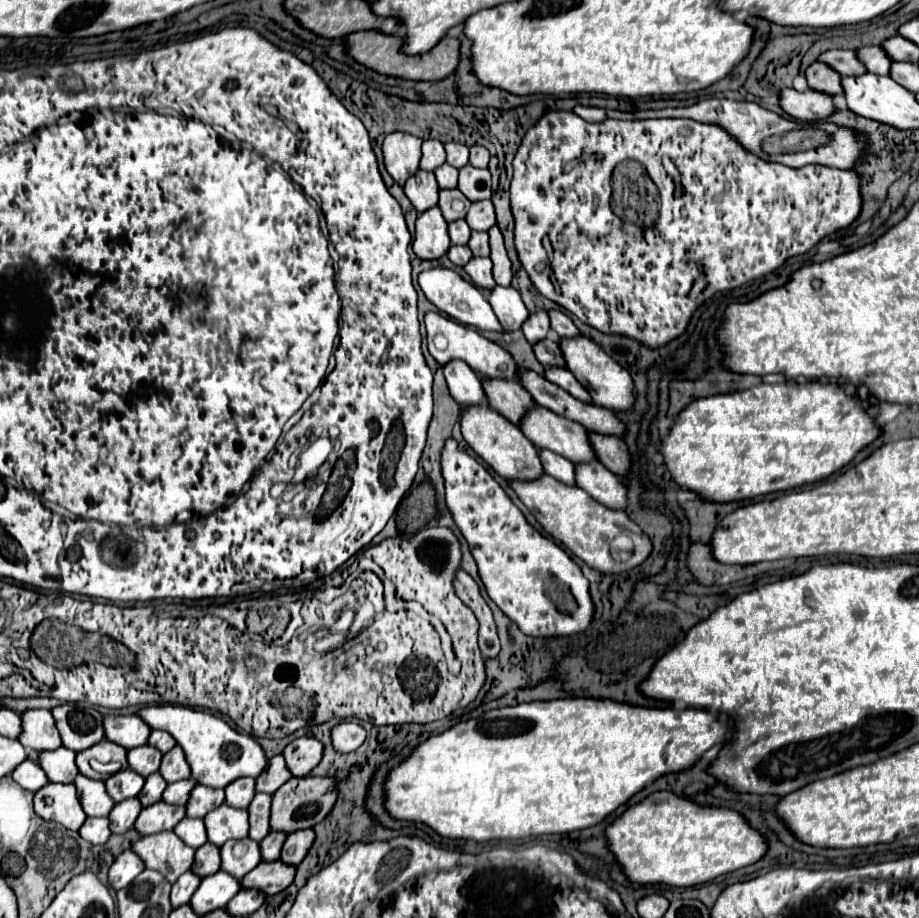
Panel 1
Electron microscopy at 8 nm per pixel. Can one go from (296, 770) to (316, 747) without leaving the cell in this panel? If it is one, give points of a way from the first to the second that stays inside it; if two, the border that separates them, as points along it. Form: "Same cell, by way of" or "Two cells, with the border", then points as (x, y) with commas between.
Same cell, by way of (309, 760)

